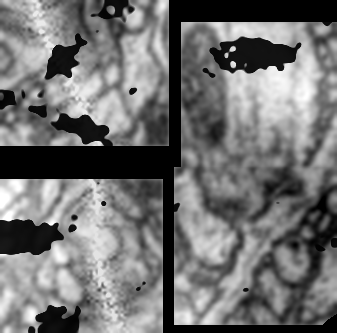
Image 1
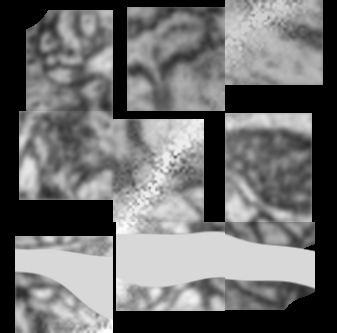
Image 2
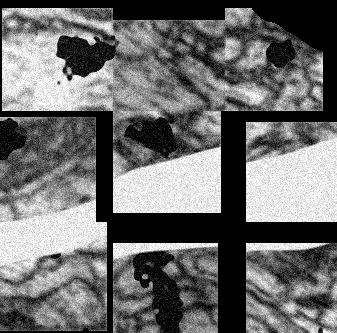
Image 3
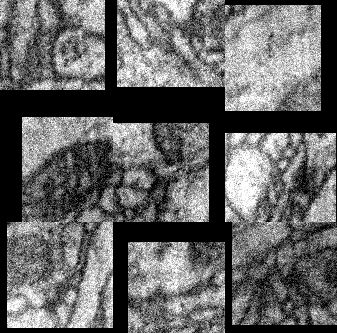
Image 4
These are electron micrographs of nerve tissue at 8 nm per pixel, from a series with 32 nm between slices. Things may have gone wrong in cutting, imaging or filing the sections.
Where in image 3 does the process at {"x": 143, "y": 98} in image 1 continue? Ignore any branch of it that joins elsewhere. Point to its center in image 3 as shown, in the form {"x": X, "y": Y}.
{"x": 69, "y": 199}

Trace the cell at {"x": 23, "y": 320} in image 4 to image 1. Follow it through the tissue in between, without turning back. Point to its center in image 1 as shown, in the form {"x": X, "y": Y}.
{"x": 43, "y": 277}

